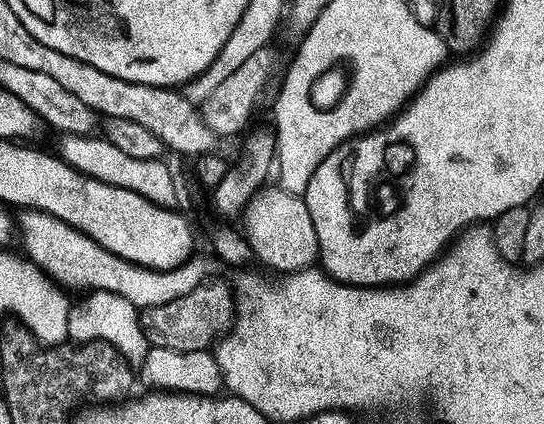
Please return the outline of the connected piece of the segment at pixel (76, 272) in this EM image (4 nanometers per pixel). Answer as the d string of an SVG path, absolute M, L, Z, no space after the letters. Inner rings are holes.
M25 208L18 217L18 241L24 244L23 252L28 260L61 287L84 289L80 291L110 291L130 299L130 303L140 309L151 305L170 303L194 287L198 287L209 276L208 265L199 255L182 262L173 269L148 269L112 254L81 229L66 224L62 219L40 209Z

